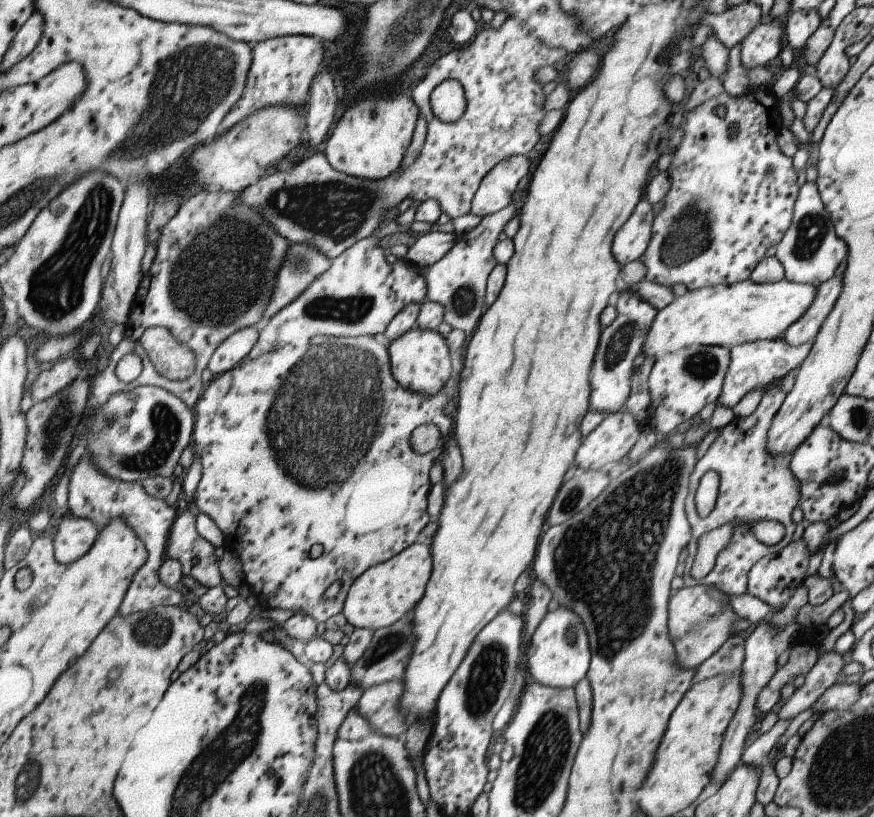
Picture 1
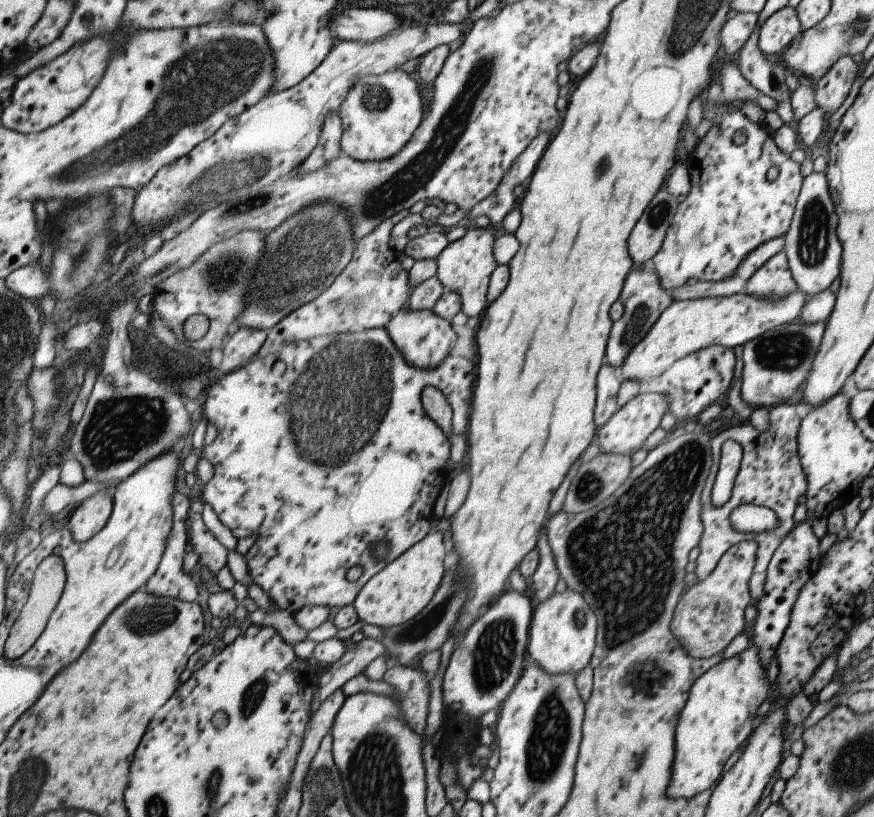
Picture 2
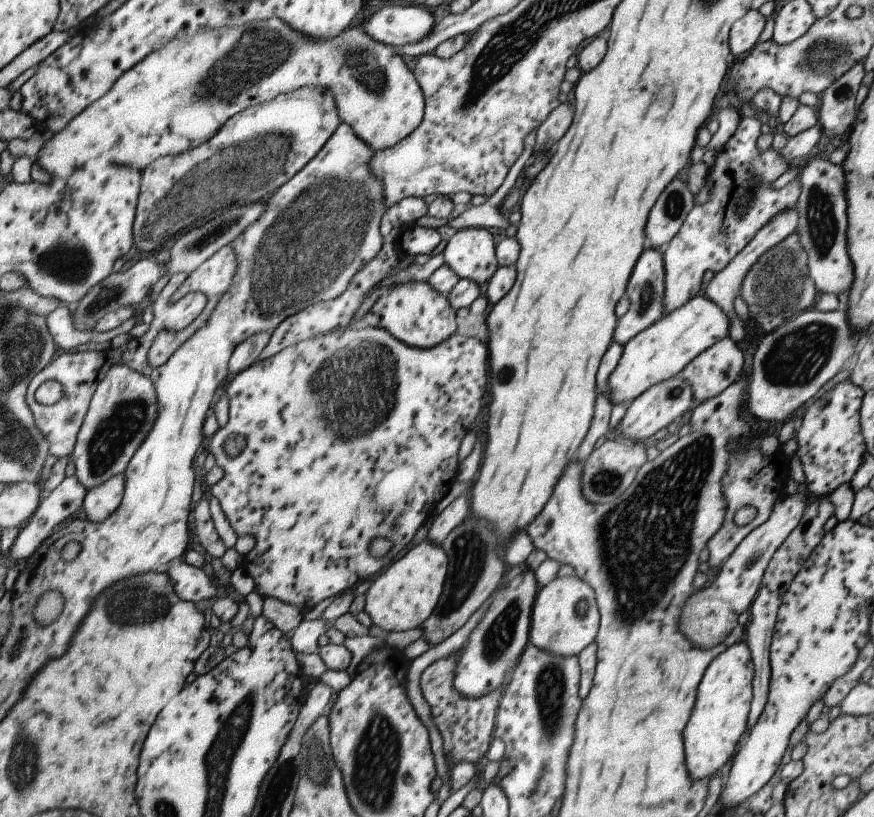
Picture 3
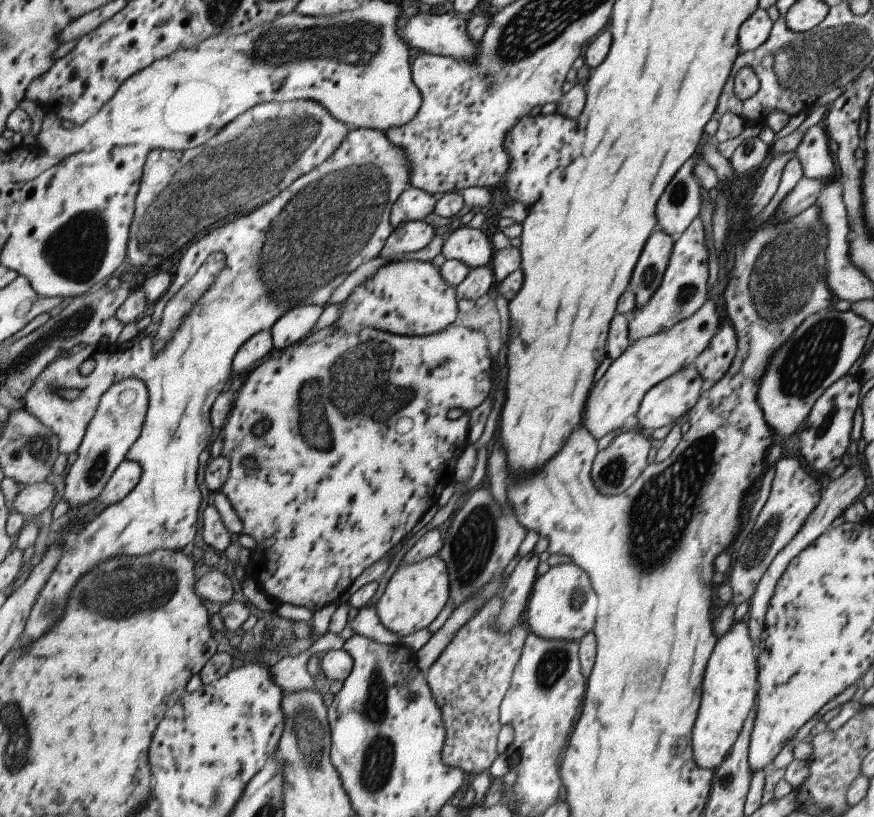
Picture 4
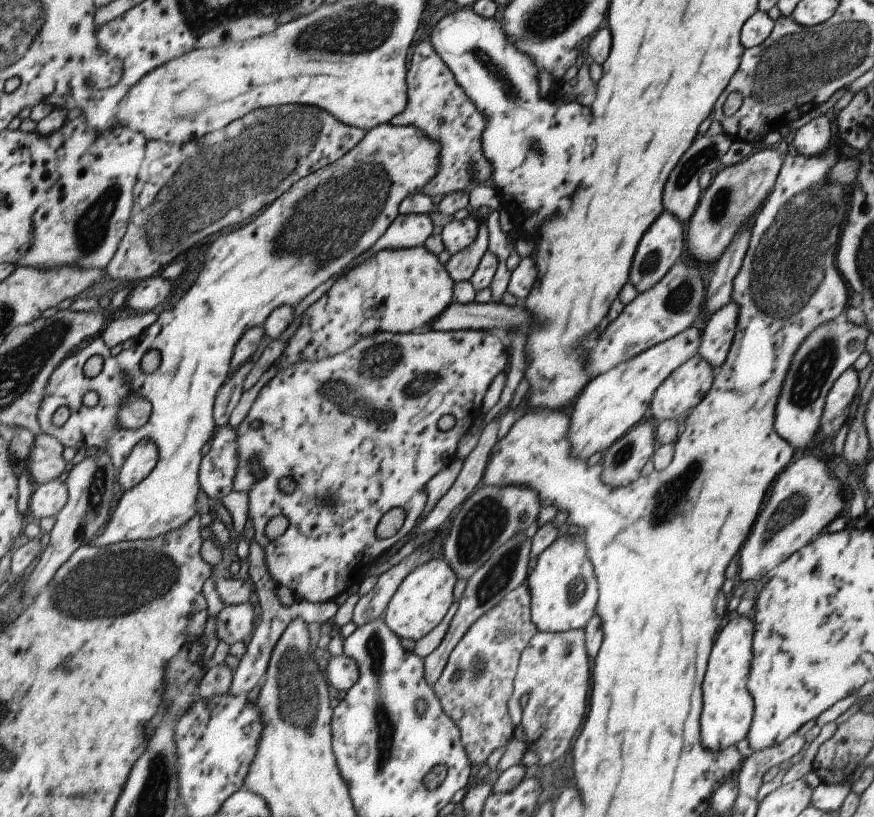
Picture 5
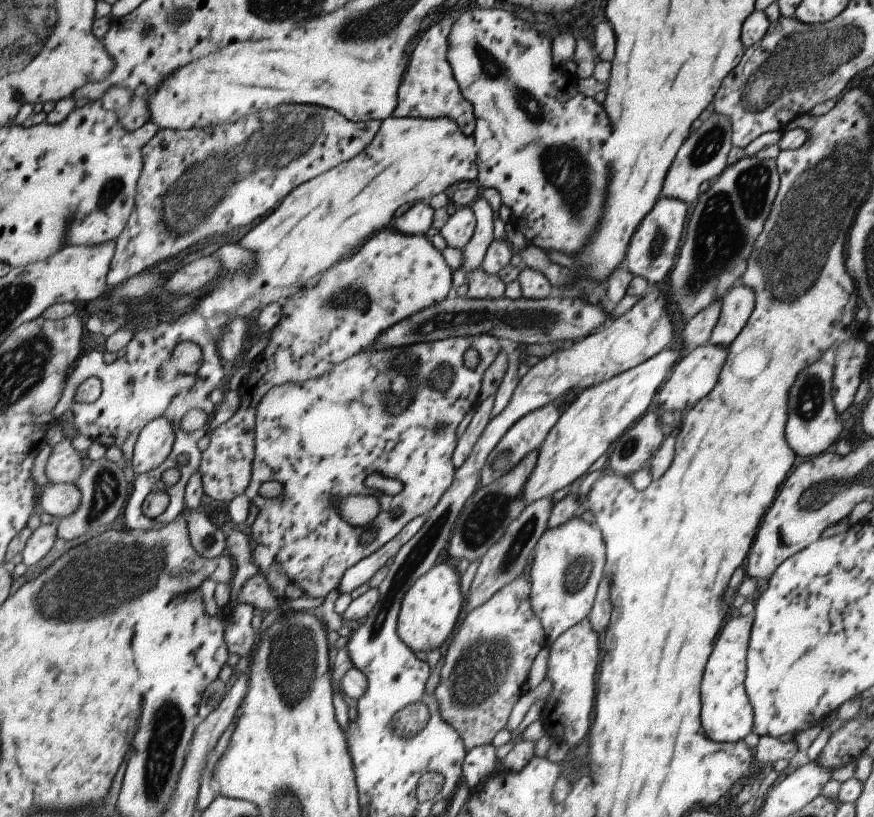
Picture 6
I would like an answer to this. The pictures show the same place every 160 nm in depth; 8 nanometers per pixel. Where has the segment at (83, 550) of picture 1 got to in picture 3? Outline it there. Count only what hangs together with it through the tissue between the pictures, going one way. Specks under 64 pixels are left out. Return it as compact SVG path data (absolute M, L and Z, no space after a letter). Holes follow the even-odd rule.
M126 472L119 473L102 485L88 491L83 506L87 519L105 520L114 513L124 499L126 491Z

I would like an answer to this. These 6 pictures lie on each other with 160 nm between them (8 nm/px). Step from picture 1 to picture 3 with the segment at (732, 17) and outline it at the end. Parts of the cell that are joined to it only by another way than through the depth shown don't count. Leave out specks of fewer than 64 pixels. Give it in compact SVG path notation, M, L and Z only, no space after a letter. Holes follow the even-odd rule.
M749 8L743 16L732 22L728 40L730 53L737 57L751 50L760 37L765 21L765 17L757 9Z

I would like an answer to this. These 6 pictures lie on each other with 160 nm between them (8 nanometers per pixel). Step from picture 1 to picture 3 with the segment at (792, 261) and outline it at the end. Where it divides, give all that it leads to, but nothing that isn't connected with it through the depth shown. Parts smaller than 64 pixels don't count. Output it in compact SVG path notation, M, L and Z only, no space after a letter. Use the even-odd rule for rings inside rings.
M811 152L802 161L797 180L800 191L796 200L798 221L795 232L804 252L807 253L808 277L812 280L817 295L831 293L837 296L840 292L849 291L853 274L849 256L845 252L847 218L845 218L844 170L841 166L827 161L826 157L820 154L816 157L816 152Z

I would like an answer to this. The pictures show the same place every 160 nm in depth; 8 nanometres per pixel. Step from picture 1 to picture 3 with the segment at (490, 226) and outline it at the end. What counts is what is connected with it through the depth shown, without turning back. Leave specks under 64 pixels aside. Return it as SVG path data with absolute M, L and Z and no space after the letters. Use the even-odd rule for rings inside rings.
M484 228L457 230L441 247L443 262L459 279L467 279L483 288L494 276L493 238Z

